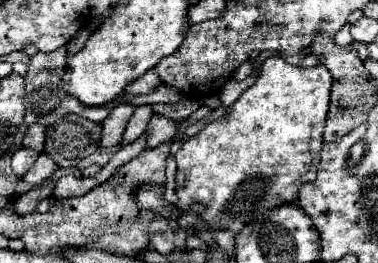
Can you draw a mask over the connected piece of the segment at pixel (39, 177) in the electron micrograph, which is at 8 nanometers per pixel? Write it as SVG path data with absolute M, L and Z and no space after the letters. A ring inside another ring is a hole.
M39 154L33 170L23 178L29 184L43 184L47 178L51 178L55 172L59 170L59 166L53 162L53 158L49 158L47 154Z

